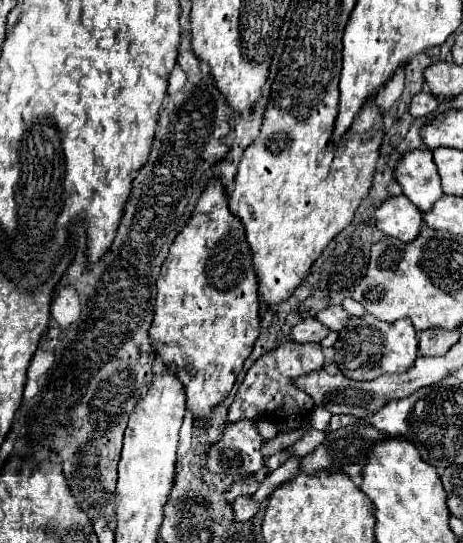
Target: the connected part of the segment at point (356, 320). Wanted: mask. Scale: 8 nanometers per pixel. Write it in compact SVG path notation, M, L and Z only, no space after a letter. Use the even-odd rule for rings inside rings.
M373 315L351 317L345 329L339 331L339 337L333 345L335 365L339 371L355 381L371 381L385 373L405 373L413 367L417 359L417 331L409 319L399 319L395 323L385 323Z

